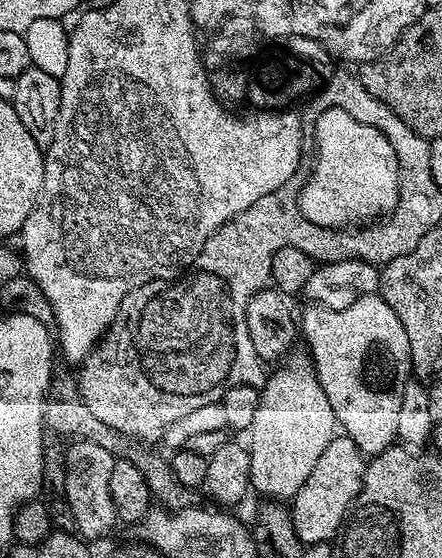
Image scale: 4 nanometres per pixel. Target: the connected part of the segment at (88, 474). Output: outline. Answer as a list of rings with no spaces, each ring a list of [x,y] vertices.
[[[81,440],[71,441],[65,447],[66,452],[66,498],[67,504],[74,517],[74,530],[83,539],[106,538],[114,530],[114,525],[119,525],[120,519],[116,512],[116,504],[112,504],[112,468],[116,461],[112,452],[100,448],[100,444],[92,444]]]

